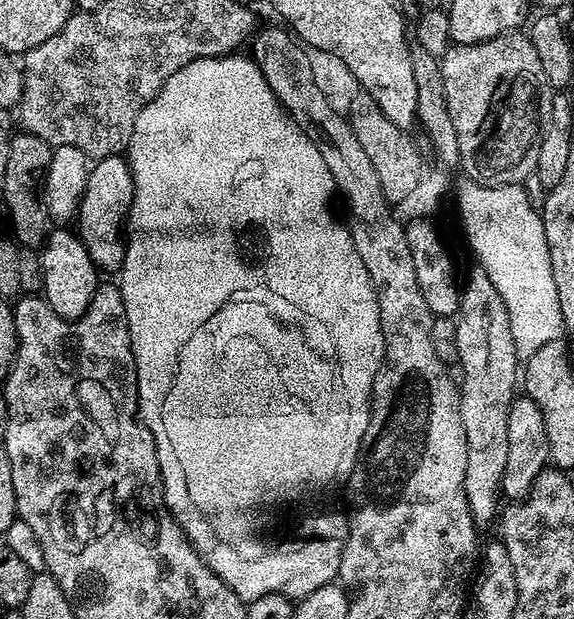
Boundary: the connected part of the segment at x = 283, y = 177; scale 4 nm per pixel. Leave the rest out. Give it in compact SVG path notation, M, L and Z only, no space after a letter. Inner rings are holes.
M231 52L223 54L220 58L197 58L188 64L184 64L184 68L180 68L180 72L172 72L172 76L168 76L164 88L160 88L160 92L140 112L140 116L136 116L136 124L132 128L130 144L124 151L130 164L130 175L134 181L134 199L130 205L128 215L128 237L125 239L126 255L120 271L120 277L122 277L120 285L124 296L124 312L128 312L128 332L132 340L132 352L136 360L136 372L138 374L138 412L142 425L148 427L154 437L158 463L162 473L162 489L166 495L167 510L174 515L178 525L186 531L188 540L193 544L195 552L204 559L209 567L214 568L216 574L243 601L251 602L259 599L260 596L277 593L286 594L292 600L301 600L308 597L312 592L316 592L316 588L331 585L337 579L334 577L340 574L342 570L342 550L346 546L348 533L347 519L343 515L341 518L338 514L329 514L326 510L320 511L319 514L313 514L310 510L294 510L286 518L286 530L288 533L294 534L302 526L302 534L306 538L293 538L290 534L274 534L273 528L270 527L270 517L273 516L274 509L277 506L286 506L289 502L299 502L302 506L308 505L309 502L322 502L326 498L325 490L332 489L337 482L338 485L345 483L356 461L356 451L362 446L364 432L368 432L374 381L378 375L378 369L386 361L386 345L384 344L384 332L380 324L378 301L376 300L374 285L370 279L370 273L368 268L364 268L364 260L360 260L360 256L356 252L347 223L345 221L338 222L337 216L334 215L334 198L336 202L334 177L332 172L328 172L328 164L324 164L324 156L320 152L320 148L292 121L284 107L278 103L278 97L274 95L272 88L268 88L268 80L264 80L258 63L254 61L253 57L241 58L240 55L241 53ZM205 530L219 538L218 554L206 543L206 538L202 535Z

